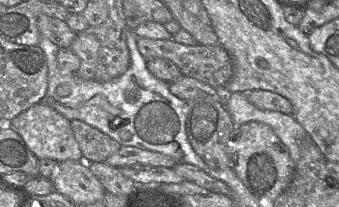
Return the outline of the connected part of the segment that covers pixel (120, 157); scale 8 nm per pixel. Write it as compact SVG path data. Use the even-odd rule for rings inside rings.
M121 146L105 163L116 168L134 165L173 168L177 164L170 156L133 146Z

